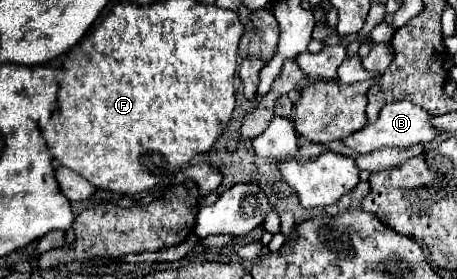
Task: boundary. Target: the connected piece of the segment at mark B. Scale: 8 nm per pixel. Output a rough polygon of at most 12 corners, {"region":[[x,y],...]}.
{"region":[[411,101],[389,103],[343,143],[357,153],[413,147],[441,133]]}

